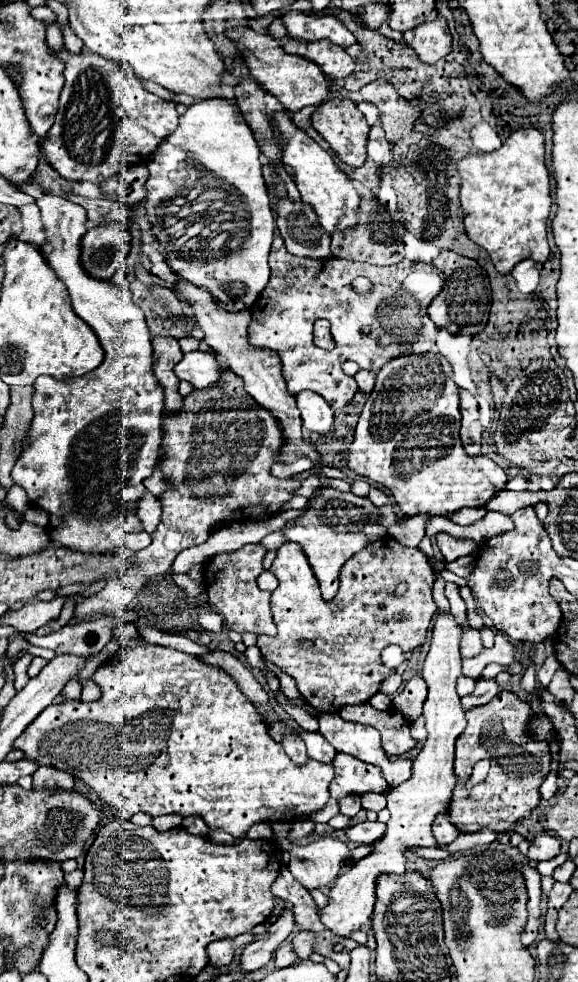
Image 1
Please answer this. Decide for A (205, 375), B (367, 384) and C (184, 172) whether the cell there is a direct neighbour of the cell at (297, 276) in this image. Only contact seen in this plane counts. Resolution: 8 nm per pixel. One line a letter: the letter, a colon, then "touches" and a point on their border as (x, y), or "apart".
A: apart
B: touches (368, 370)
C: touches (269, 272)

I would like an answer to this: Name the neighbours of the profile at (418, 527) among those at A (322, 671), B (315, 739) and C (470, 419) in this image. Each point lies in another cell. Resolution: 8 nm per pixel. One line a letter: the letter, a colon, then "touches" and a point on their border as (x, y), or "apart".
A: touches (401, 542)
B: apart
C: apart

